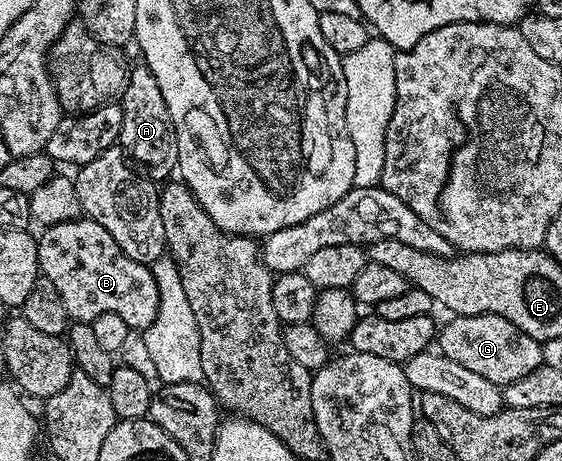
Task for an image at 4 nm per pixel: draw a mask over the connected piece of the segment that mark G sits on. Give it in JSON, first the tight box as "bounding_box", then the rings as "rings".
{"bounding_box":[439,314,545,386],"rings":[[[479,314],[453,316],[450,321],[450,324],[446,328],[444,325],[439,332],[441,355],[459,362],[459,366],[467,366],[467,370],[487,378],[487,382],[504,386],[531,374],[545,364],[542,341],[531,338],[531,334],[523,334],[523,330],[507,322],[507,318],[495,314]]]}

